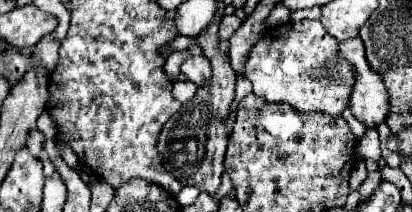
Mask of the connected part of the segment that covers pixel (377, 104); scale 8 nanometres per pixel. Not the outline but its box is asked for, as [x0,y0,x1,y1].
[339,37,389,129]

